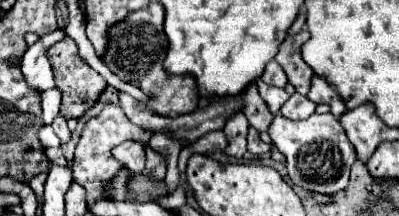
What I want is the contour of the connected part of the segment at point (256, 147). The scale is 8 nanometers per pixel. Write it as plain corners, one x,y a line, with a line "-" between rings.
250,128
250,132
248,132
248,152
260,156
260,154
266,154
268,150
270,150
270,144
264,144
258,136
258,130

